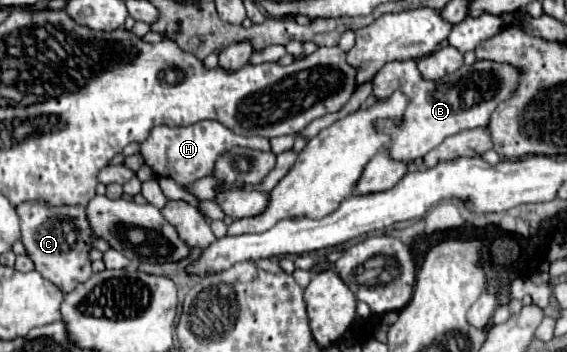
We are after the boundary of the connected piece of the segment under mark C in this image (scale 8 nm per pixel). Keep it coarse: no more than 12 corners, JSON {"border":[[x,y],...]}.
{"border":[[18,204],[20,240],[62,292],[92,276],[84,206]]}

